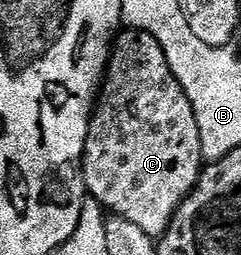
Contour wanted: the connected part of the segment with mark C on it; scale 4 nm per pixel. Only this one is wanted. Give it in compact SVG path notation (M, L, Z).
M122 31L113 41L109 66L105 69L103 83L89 122L80 171L83 188L89 191L88 195L102 209L110 208L114 217L134 223L152 238L160 238L173 221L177 207L196 186L202 171L201 139L193 104L185 97L180 82L169 69L163 46L151 33Z

